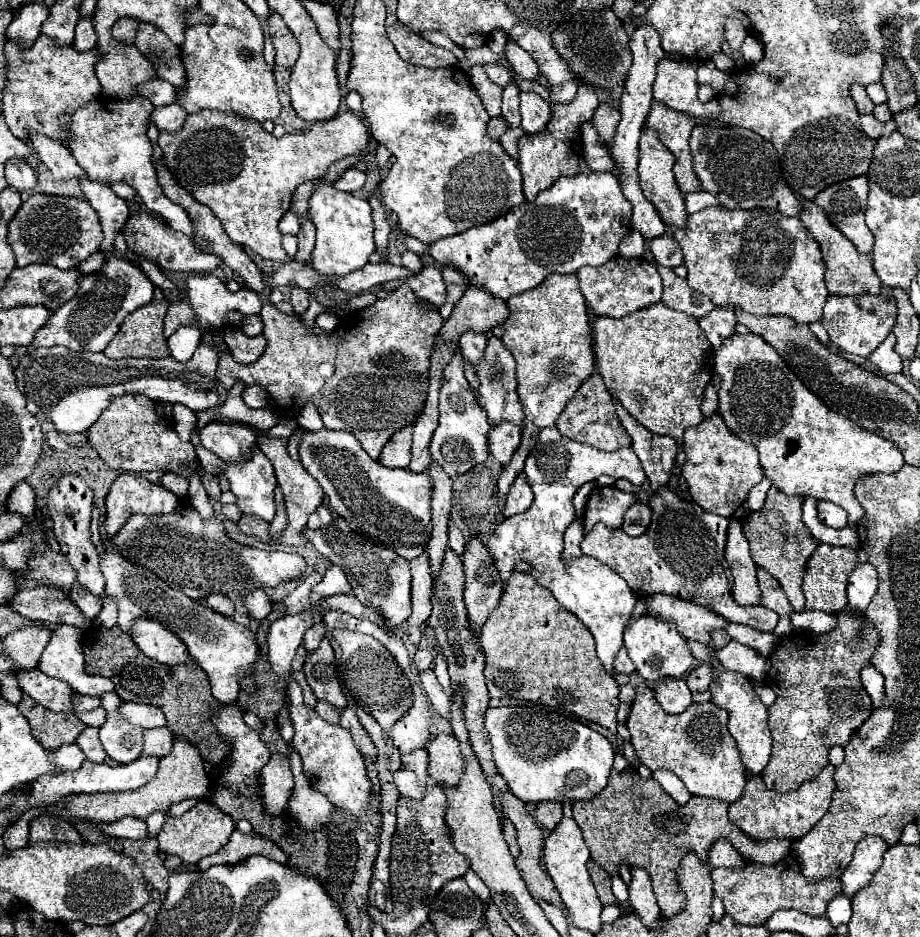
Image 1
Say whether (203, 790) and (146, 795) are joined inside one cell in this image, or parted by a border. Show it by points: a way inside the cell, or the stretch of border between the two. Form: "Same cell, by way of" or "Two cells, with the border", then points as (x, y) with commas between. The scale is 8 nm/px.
Same cell, by way of (175, 794)

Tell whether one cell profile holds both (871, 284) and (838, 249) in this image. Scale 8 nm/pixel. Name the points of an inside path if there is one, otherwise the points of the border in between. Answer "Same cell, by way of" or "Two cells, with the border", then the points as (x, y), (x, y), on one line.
Same cell, by way of (853, 269)

